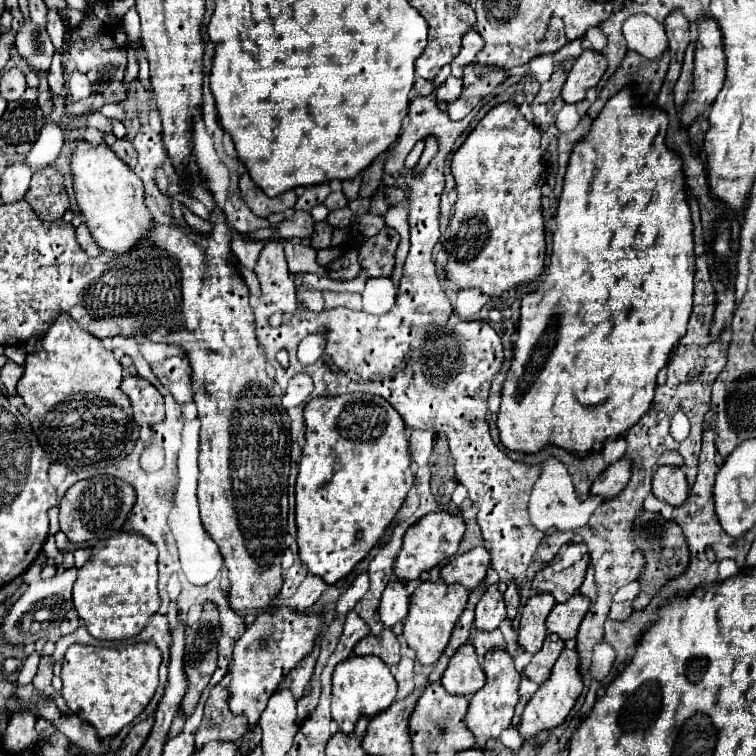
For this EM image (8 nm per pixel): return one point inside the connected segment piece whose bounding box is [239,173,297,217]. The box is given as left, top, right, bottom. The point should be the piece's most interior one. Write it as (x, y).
(259, 203)

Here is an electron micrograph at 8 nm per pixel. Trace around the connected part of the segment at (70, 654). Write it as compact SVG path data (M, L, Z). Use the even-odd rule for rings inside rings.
M149 643L123 645L117 649L71 645L63 657L61 697L71 713L95 727L99 739L115 737L151 701L159 683L161 651Z

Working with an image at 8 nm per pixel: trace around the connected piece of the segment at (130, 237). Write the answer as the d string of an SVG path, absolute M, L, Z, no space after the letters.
M87 141L77 143L77 149L71 157L71 167L75 181L75 201L99 247L115 255L135 249L135 245L147 237L153 225L153 215L145 205L141 179L111 151L111 147L91 147Z

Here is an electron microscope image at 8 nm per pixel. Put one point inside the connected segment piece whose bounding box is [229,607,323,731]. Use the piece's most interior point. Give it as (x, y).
(277, 641)

